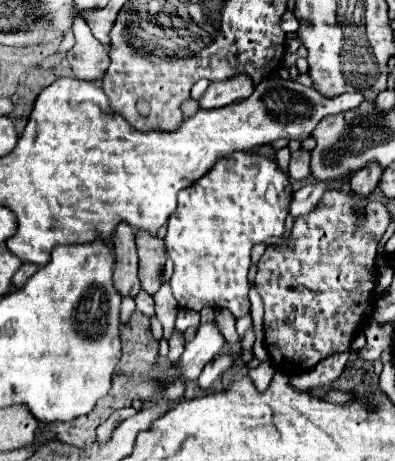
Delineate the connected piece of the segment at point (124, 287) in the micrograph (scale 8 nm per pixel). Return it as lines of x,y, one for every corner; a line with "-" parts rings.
122,222
116,228
116,234
112,238
114,242
114,256
116,256
116,270
114,270
114,286
122,296
136,298
140,292
140,280
138,280
138,254
134,244
134,228
130,224

